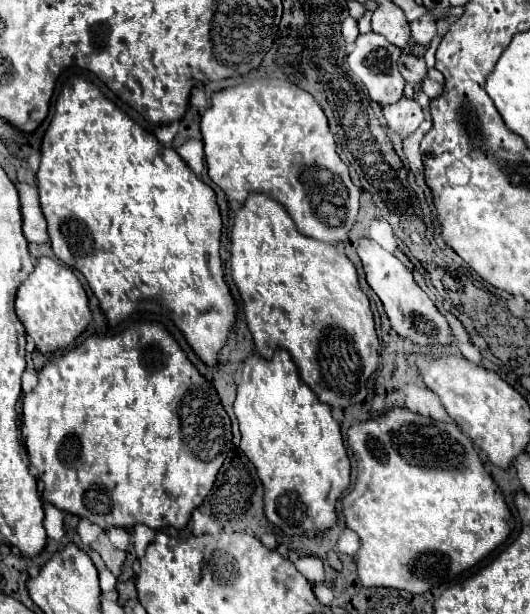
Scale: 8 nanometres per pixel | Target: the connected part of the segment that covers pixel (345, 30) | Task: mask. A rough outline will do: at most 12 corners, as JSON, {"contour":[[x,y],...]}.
{"contour":[[351,17],[341,25],[345,41],[355,43],[359,35],[357,21]]}

